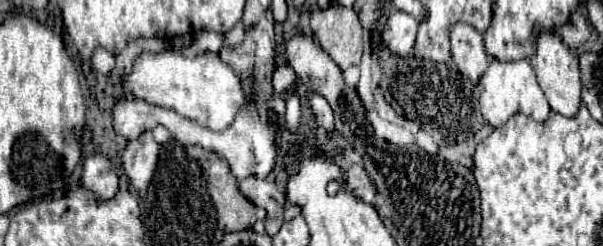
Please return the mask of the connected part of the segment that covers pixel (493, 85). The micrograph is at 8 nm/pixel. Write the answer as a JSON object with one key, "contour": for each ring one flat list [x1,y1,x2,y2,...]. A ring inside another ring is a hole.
{"contour":[[492,60,476,88,478,88,478,94,480,94,478,102,480,102,482,116,494,128,502,126,516,112,524,112,526,116,532,116,536,122,544,122,550,116,548,100,544,98,540,86,536,82,536,74,534,74,534,70,532,70,528,60,516,60,516,62]]}

